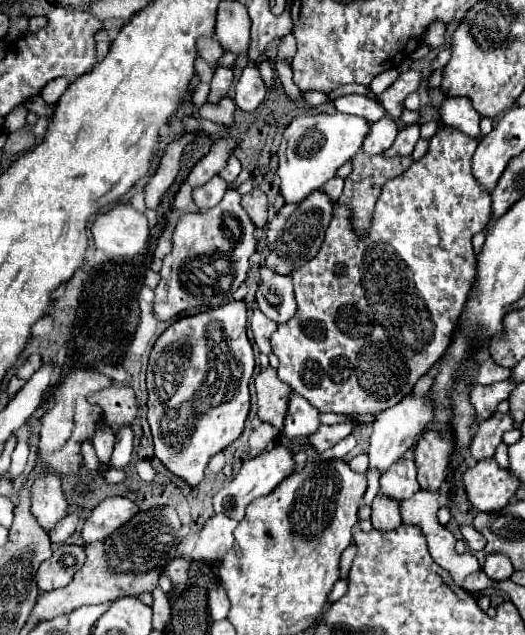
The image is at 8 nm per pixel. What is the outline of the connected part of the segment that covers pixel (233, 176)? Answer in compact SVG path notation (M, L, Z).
M229 156L229 162L227 162L225 170L223 170L223 172L219 172L219 176L221 176L227 184L231 184L231 182L235 182L235 180L237 180L239 172L241 172L241 162L239 162L235 156Z

